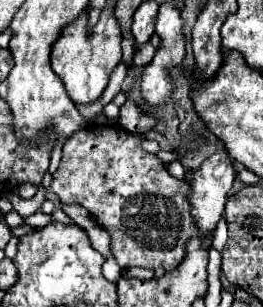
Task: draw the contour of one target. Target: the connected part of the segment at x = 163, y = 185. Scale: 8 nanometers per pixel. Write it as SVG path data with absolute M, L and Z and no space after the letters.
M94 125L74 133L64 145L62 161L54 173L50 189L60 197L62 203L78 203L86 207L94 221L110 233L112 253L122 269L162 267L170 271L184 259L188 239L198 235L198 229L190 215L188 183L174 179L166 171L166 165L156 155L146 153L140 147L140 139L124 131L120 125Z

